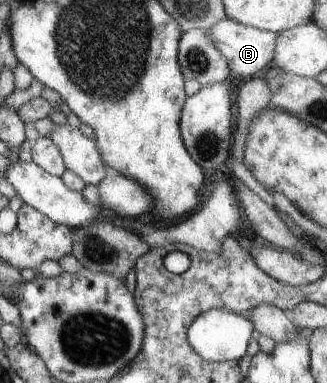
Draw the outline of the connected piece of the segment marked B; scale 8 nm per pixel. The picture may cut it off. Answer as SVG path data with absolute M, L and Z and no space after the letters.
M222 19L214 27L210 27L210 39L220 49L220 53L228 61L231 79L234 82L241 82L261 75L265 70L273 66L273 55L276 51L276 39L278 33L267 30L260 30L251 26L241 25L232 19Z

